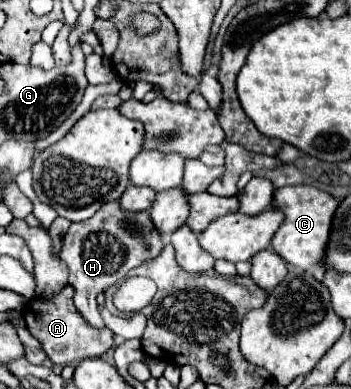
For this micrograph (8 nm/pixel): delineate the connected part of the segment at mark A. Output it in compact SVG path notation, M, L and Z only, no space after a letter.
M66 285L52 299L32 297L22 309L28 331L42 343L46 355L50 357L54 365L74 365L74 361L82 361L88 357L100 357L112 347L112 337L114 337L112 331L108 329L98 331L98 329L88 327L88 323L80 319L80 313L76 311L72 303L72 295L74 295L74 287Z

